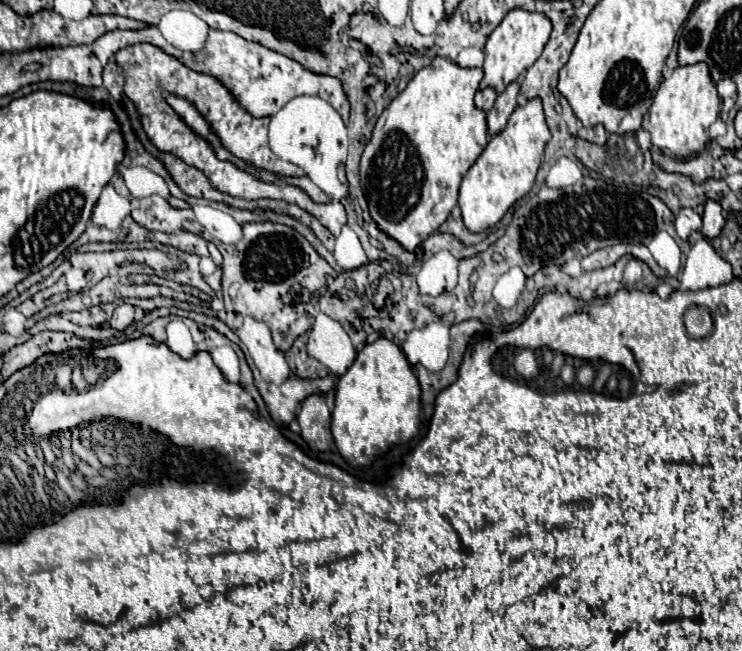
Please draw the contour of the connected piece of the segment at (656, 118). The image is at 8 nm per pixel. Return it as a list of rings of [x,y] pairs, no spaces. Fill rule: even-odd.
[[[706,63],[680,65],[670,73],[670,77],[666,77],[660,83],[654,101],[648,113],[644,115],[642,127],[650,131],[652,145],[660,147],[664,153],[690,159],[708,145],[710,141],[708,125],[718,119],[720,105],[722,101],[718,97],[716,85],[712,83],[708,65]]]

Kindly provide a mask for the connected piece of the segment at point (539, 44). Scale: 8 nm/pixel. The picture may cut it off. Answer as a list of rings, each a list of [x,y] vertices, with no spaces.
[[[512,9],[506,13],[502,23],[490,33],[488,43],[484,47],[484,79],[480,87],[494,87],[498,93],[506,89],[508,83],[516,81],[524,69],[528,69],[542,53],[548,37],[550,37],[552,25],[546,15],[532,13],[526,9]]]

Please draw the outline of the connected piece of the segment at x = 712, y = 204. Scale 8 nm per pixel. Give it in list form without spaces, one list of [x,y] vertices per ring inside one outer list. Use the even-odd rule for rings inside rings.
[[[714,199],[706,201],[702,221],[704,221],[704,225],[702,225],[702,233],[704,233],[704,237],[714,239],[714,237],[720,233],[720,229],[724,227],[724,223],[726,223],[722,205],[720,205],[718,201],[714,201]]]

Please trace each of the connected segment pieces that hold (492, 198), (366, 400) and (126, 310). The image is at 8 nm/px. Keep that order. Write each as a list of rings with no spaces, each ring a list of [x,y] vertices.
[[[528,99],[526,105],[518,105],[510,115],[506,129],[490,137],[486,149],[468,169],[460,185],[458,205],[470,231],[478,233],[496,225],[520,197],[530,193],[548,139],[550,129],[546,125],[540,99]]]
[[[386,337],[366,343],[336,383],[332,437],[338,451],[350,465],[368,467],[374,457],[388,451],[392,445],[410,441],[418,433],[418,423],[420,383],[400,345]]]
[[[130,303],[118,305],[116,311],[114,311],[114,315],[112,315],[112,319],[110,319],[110,325],[116,327],[116,329],[120,329],[120,331],[126,329],[134,321],[134,311],[136,311],[136,307],[130,305]]]

